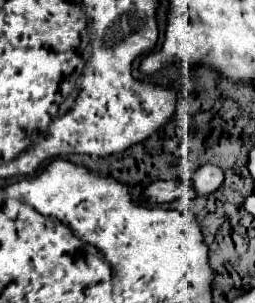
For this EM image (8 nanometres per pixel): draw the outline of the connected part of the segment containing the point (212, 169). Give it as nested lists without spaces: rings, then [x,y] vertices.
[[[203,165],[189,179],[193,181],[197,193],[207,195],[207,193],[213,193],[215,189],[219,189],[219,185],[223,183],[223,177],[225,177],[223,169],[215,167],[215,165]]]

